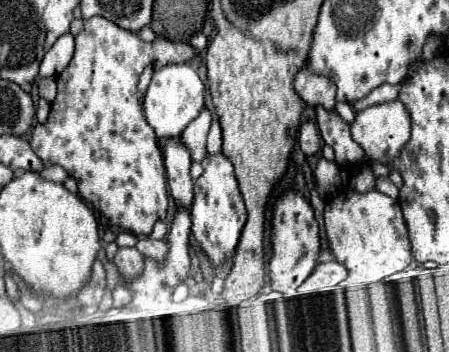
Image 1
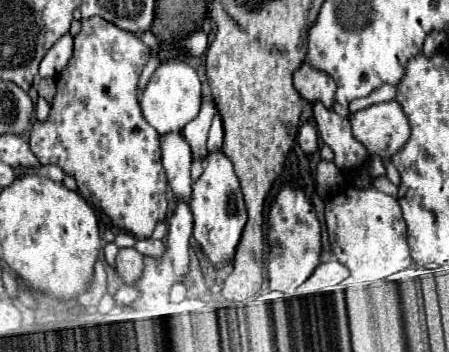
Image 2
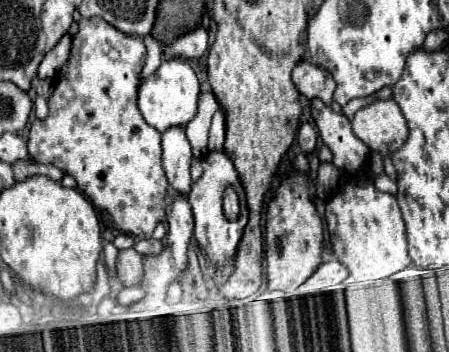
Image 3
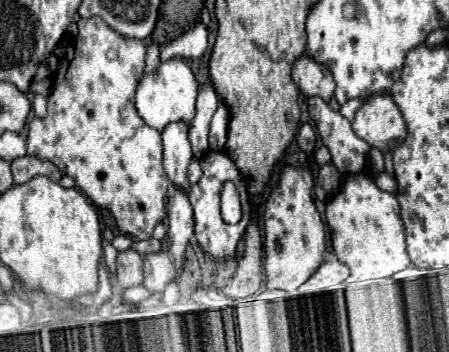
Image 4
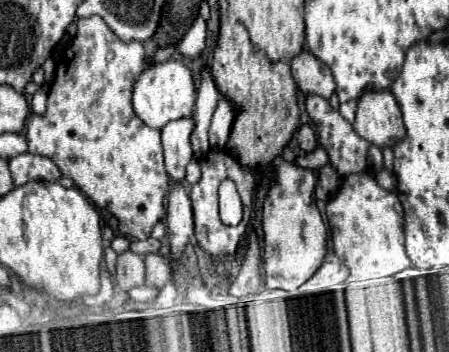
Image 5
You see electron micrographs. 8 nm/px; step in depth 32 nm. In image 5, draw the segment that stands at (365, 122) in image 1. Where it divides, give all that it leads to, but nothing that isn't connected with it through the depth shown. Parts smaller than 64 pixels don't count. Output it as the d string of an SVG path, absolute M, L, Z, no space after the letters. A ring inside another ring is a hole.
M366 88L358 98L354 128L364 140L380 148L398 144L404 138L406 128L394 94L390 90Z

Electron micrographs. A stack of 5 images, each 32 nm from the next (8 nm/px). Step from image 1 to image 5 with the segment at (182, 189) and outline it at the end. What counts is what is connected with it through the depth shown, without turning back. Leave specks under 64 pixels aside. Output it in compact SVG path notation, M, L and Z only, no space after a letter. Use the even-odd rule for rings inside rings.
M180 118L176 122L168 122L162 128L162 146L164 146L164 164L166 172L172 180L184 182L186 164L192 160L190 136L194 132L194 118Z

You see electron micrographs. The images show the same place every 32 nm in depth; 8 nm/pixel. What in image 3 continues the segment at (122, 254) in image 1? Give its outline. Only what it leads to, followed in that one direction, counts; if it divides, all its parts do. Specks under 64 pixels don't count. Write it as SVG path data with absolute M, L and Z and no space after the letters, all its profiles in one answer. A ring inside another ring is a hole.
M134 248L118 252L118 280L122 286L138 286L142 282L142 254Z

